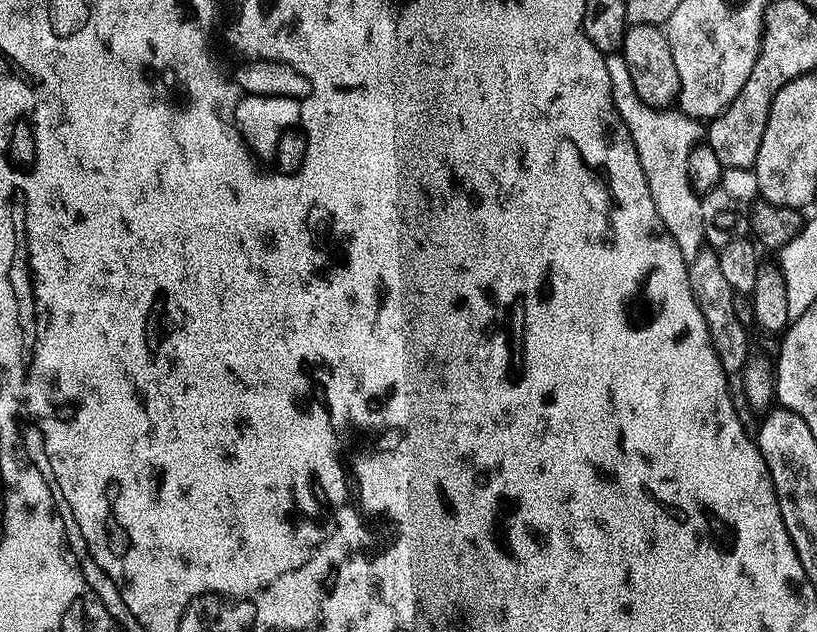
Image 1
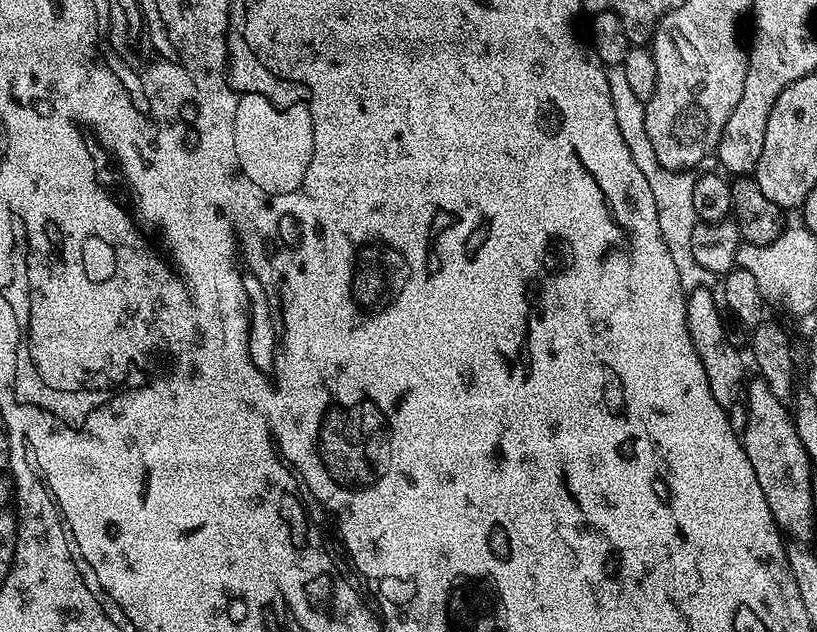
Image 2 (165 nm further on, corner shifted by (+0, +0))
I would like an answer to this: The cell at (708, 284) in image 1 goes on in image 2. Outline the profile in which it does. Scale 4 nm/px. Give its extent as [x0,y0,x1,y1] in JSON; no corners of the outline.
[686,286,744,410]

